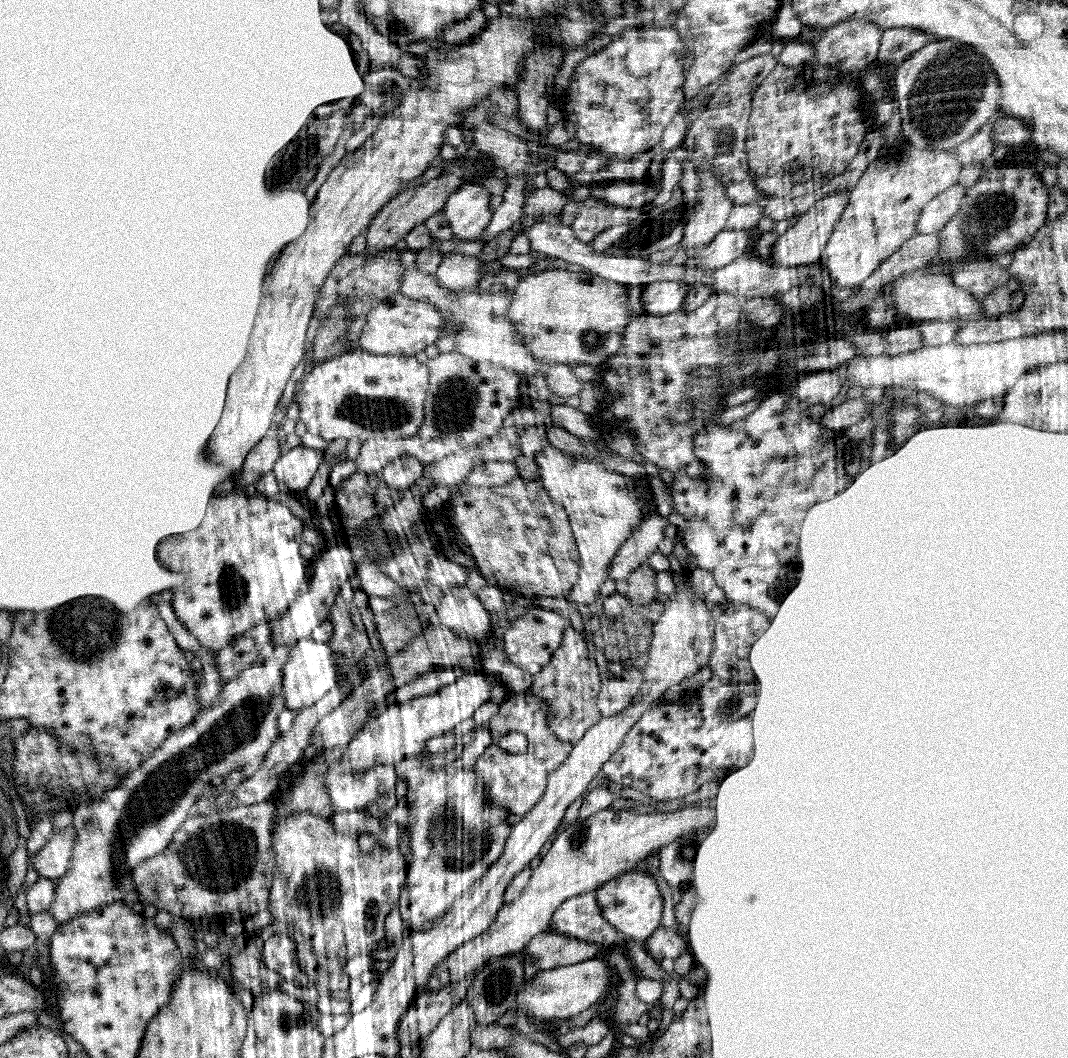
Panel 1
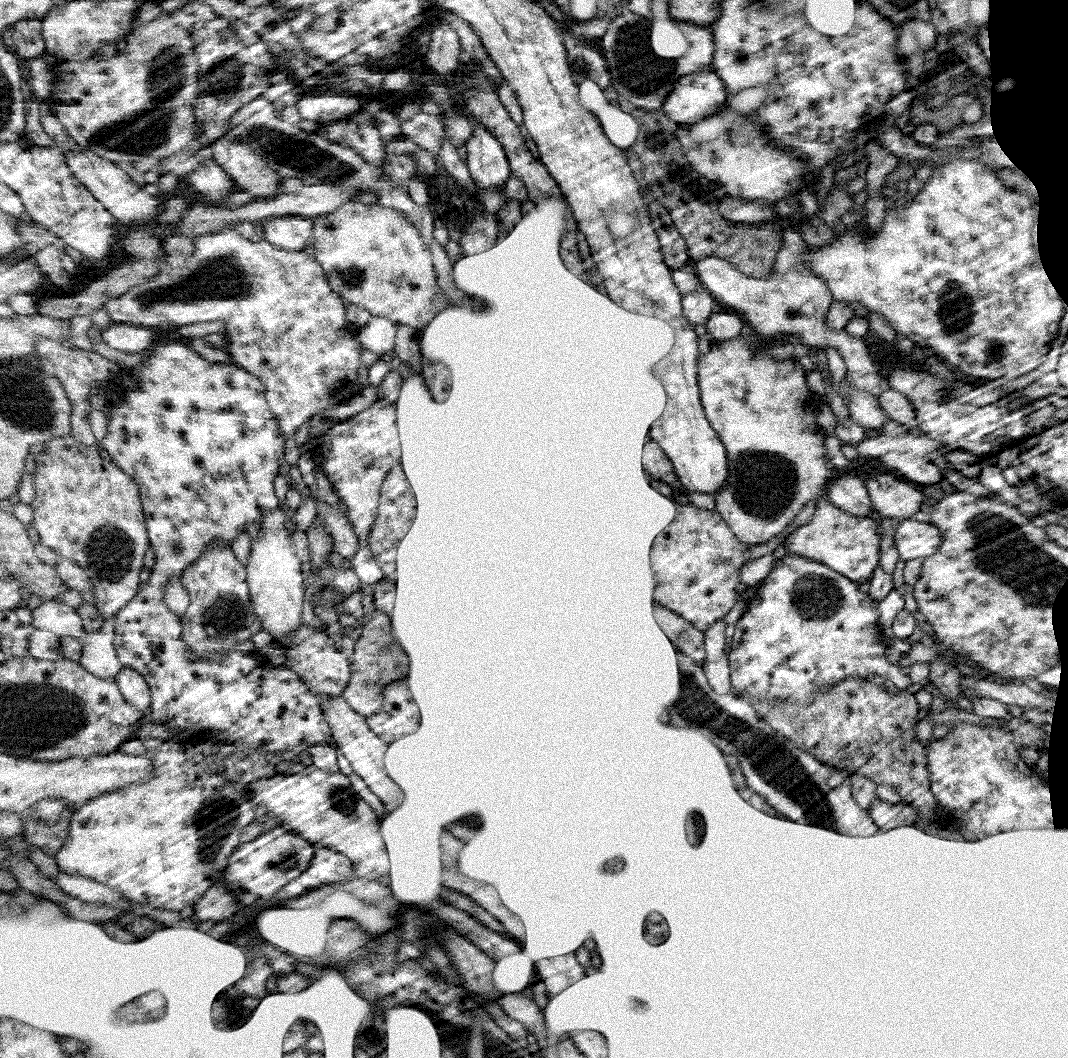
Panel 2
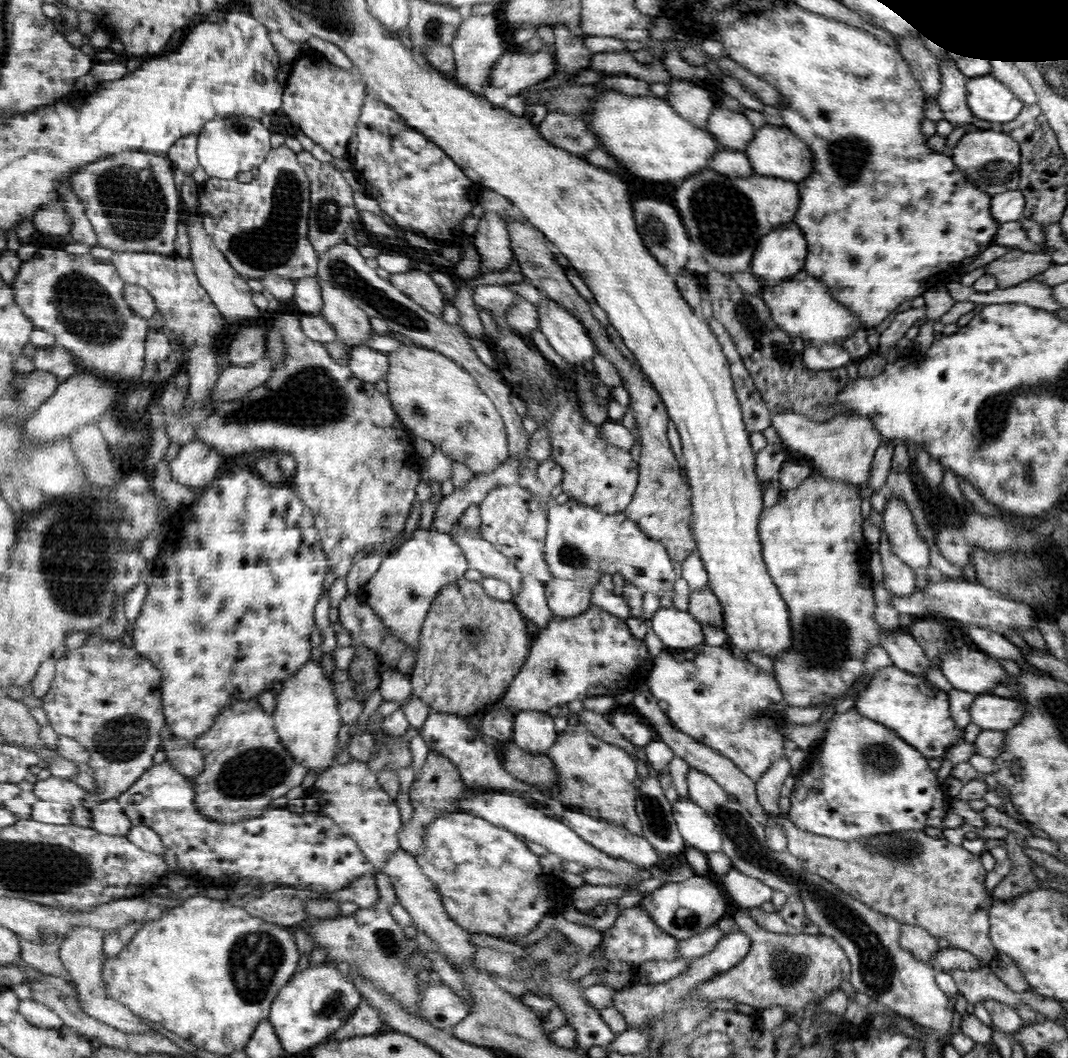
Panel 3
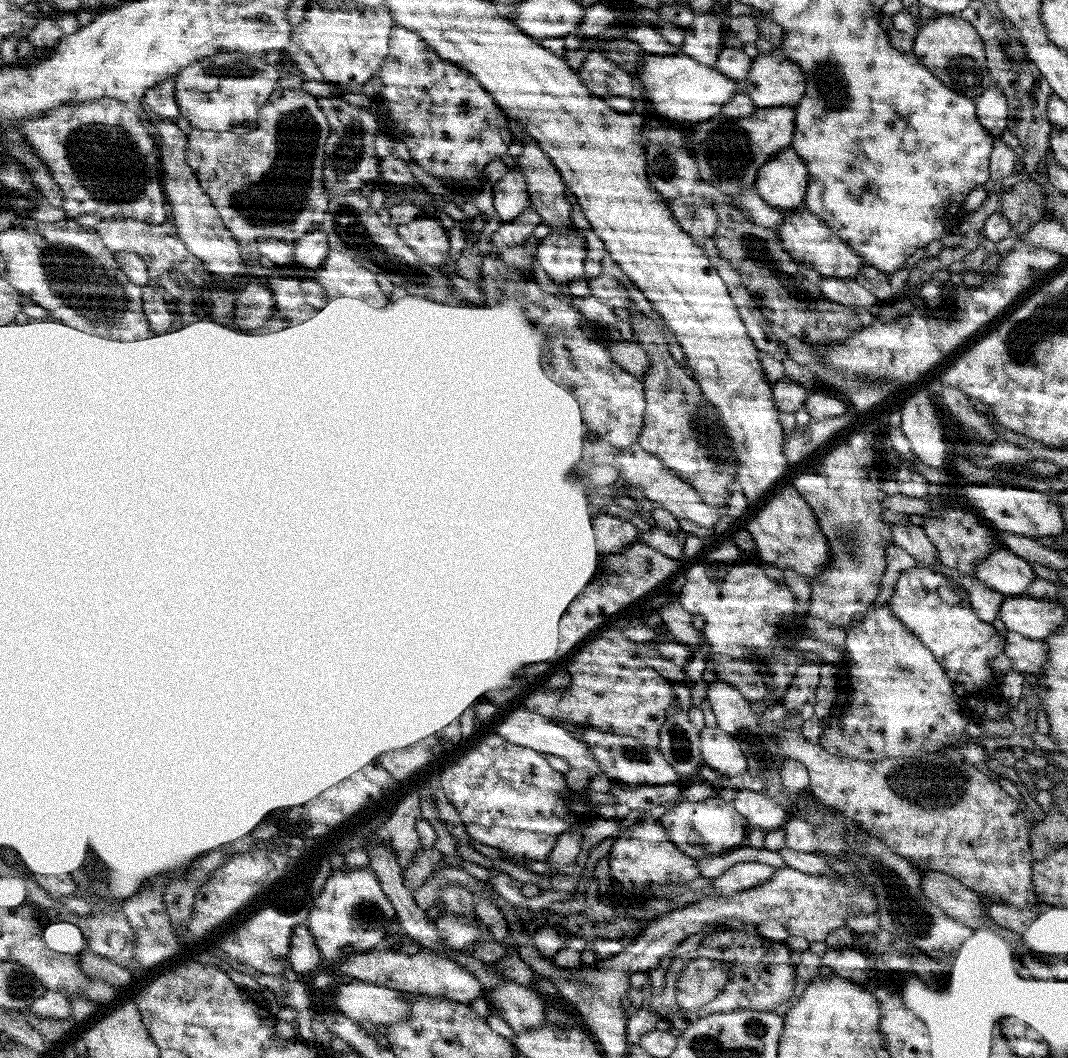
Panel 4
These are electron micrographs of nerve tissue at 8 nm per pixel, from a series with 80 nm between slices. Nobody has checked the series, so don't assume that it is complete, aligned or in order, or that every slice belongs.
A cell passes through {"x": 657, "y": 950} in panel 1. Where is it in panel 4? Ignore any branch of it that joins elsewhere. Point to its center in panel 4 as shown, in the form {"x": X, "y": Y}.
{"x": 306, "y": 956}

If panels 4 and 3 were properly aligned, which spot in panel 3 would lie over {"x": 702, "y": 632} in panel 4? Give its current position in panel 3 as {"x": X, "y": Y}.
{"x": 670, "y": 713}

